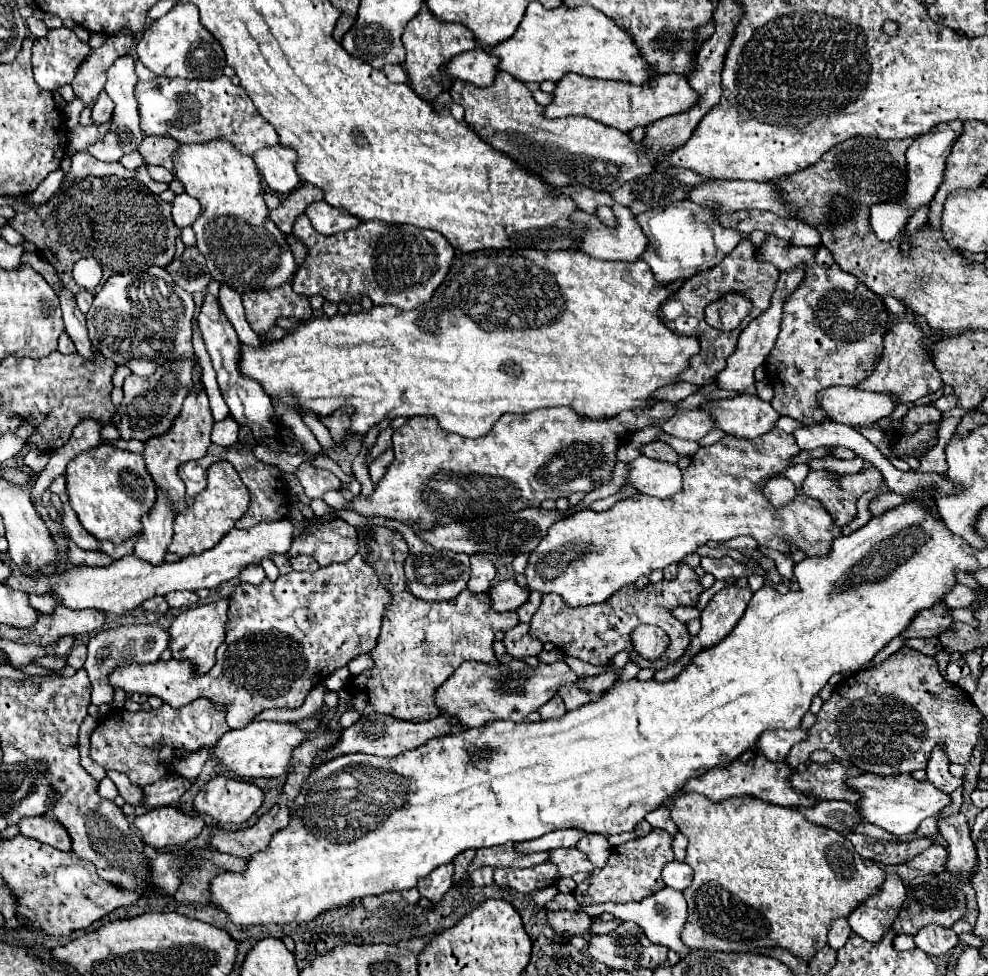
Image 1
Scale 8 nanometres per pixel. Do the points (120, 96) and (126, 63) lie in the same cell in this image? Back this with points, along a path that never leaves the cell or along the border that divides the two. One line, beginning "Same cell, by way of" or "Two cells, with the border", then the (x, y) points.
Same cell, by way of (117, 89)

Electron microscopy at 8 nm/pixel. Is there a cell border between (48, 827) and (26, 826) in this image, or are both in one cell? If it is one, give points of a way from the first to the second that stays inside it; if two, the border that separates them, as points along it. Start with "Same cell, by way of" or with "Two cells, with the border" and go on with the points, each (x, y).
Same cell, by way of (36, 832)

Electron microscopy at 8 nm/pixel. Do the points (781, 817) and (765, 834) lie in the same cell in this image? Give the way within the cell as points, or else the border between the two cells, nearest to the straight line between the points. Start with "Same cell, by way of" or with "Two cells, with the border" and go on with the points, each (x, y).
Same cell, by way of (777, 835)

